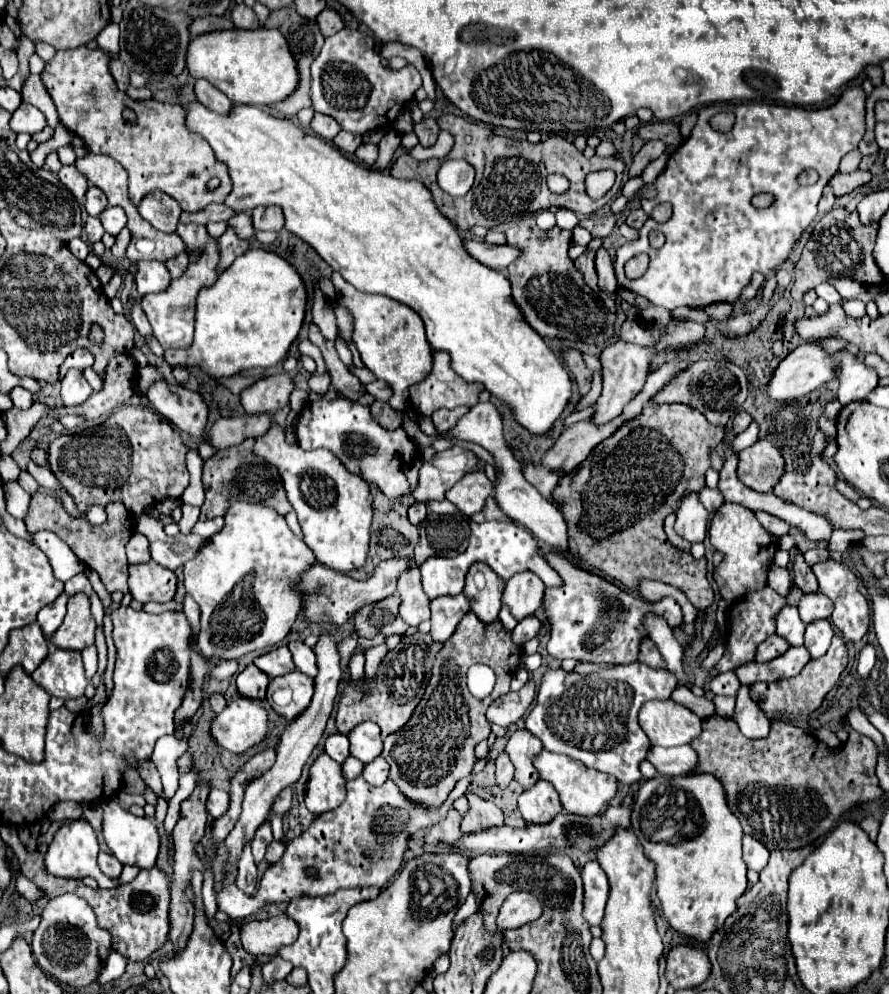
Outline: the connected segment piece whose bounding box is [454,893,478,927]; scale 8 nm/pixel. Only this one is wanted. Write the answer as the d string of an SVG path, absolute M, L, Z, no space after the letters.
M468 893L464 905L456 911L456 917L454 917L454 927L458 927L458 923L462 923L462 919L468 919L474 911L478 911L478 903L476 903L476 895L474 893Z

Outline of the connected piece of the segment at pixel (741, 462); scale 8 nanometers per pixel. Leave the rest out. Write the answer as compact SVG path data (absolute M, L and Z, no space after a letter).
M756 441L738 455L738 479L760 493L768 493L784 473L784 459L770 441Z

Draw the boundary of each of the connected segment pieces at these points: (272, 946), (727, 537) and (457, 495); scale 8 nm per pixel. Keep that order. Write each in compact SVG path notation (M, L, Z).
M218 911L215 919L230 926L236 925L240 929L242 947L250 955L258 955L258 957L278 955L280 947L290 945L290 943L294 943L294 939L298 939L298 923L294 919L290 919L286 913L268 917L264 921L248 919L248 921L236 923L229 915Z
M724 503L710 521L710 541L712 545L724 553L724 561L716 567L716 583L720 587L720 595L728 601L742 597L744 593L758 591L766 585L766 575L772 565L768 545L772 543L772 535L764 531L754 513L736 503Z
M482 469L466 473L448 493L446 499L452 501L466 517L482 511L486 497L492 495L492 481L484 475Z

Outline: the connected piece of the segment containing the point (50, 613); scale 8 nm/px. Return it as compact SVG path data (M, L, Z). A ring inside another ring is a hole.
M62 593L54 603L50 603L50 605L46 605L46 607L40 609L40 613L38 613L38 625L42 627L44 637L52 637L54 631L62 625L64 615L66 615L66 601L68 601L68 595Z

